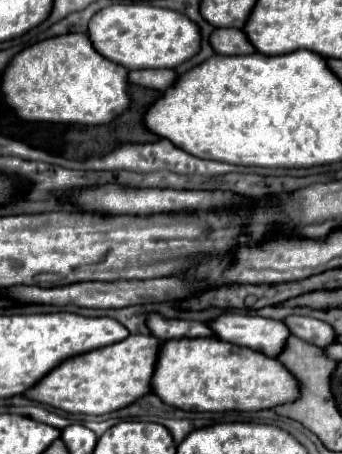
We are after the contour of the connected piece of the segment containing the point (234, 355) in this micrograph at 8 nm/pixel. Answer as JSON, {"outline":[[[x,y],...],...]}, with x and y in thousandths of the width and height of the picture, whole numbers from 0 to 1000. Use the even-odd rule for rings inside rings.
{"outline":[[[591,742],[474,756],[444,861],[532,905],[760,905],[860,888],[877,874],[877,844],[813,791],[649,747]]]}

